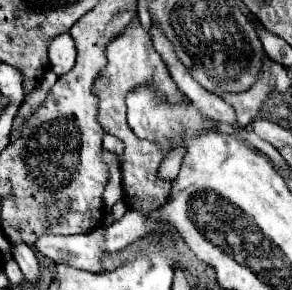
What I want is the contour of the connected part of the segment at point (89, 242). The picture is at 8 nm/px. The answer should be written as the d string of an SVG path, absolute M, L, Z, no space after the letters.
M102 228L80 236L44 236L36 242L36 248L54 262L66 262L92 272L104 272L102 268Z

